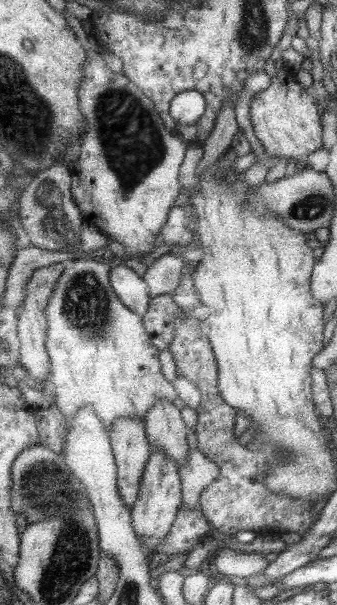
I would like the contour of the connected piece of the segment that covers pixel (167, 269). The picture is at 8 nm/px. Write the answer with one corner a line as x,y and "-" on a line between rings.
173,249
153,260
147,267
143,279
151,297
170,295
179,285
184,265
187,261
181,257
180,249

